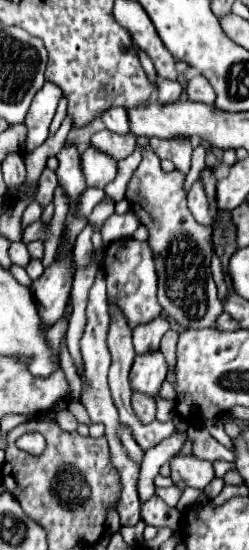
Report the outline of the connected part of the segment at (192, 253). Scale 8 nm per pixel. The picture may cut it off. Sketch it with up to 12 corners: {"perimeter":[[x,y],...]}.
{"perimeter":[[148,144],[126,200],[148,228],[158,302],[182,328],[216,328],[214,228]]}

